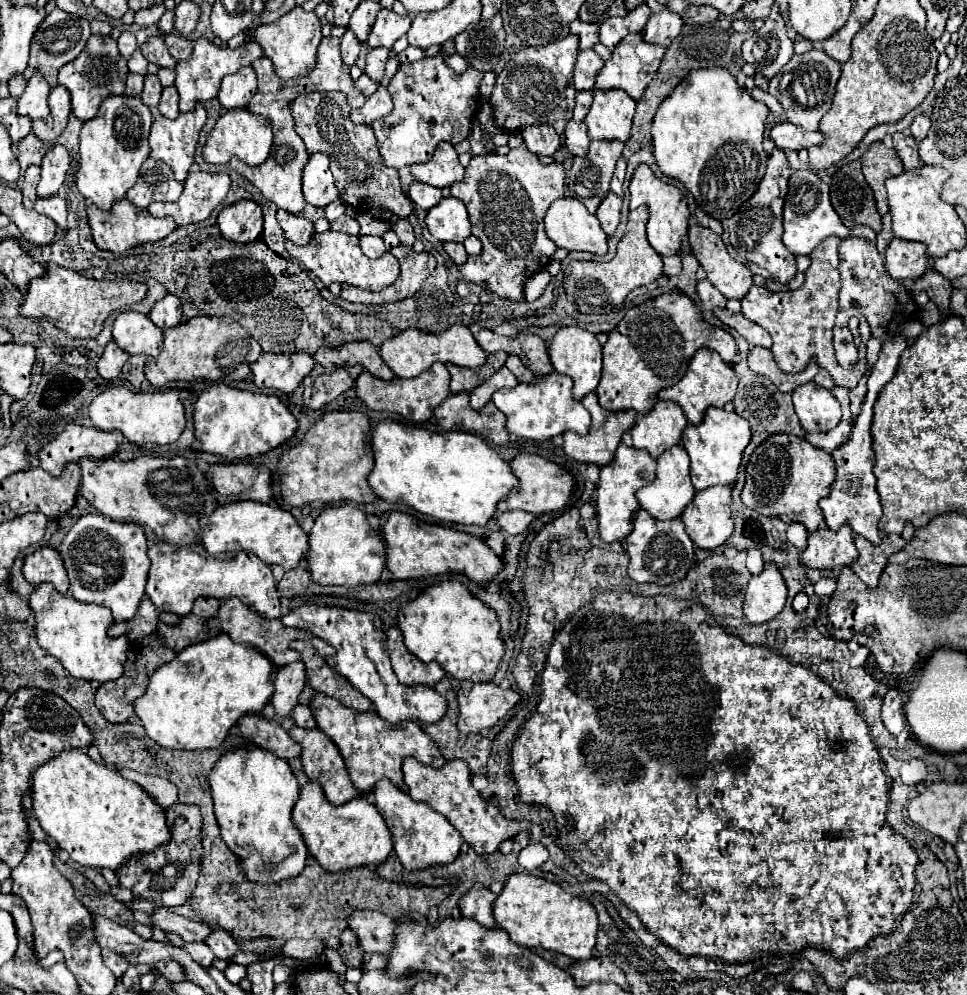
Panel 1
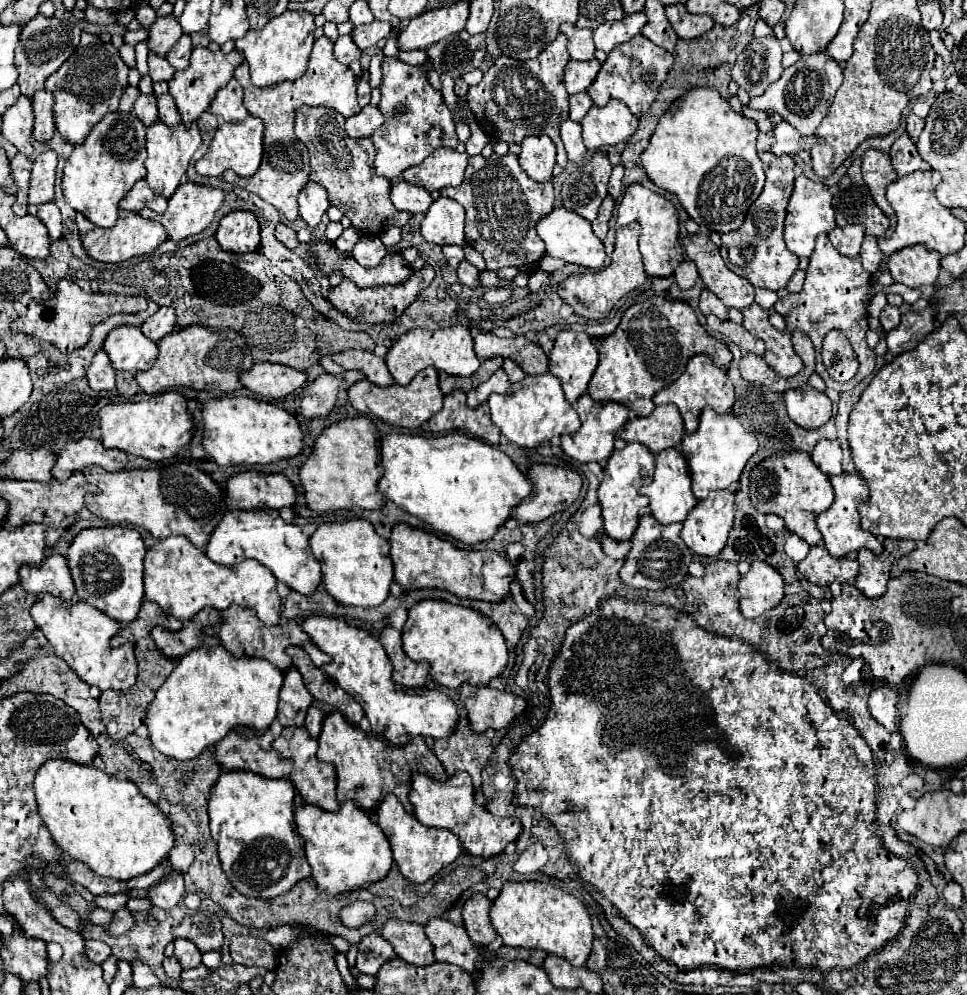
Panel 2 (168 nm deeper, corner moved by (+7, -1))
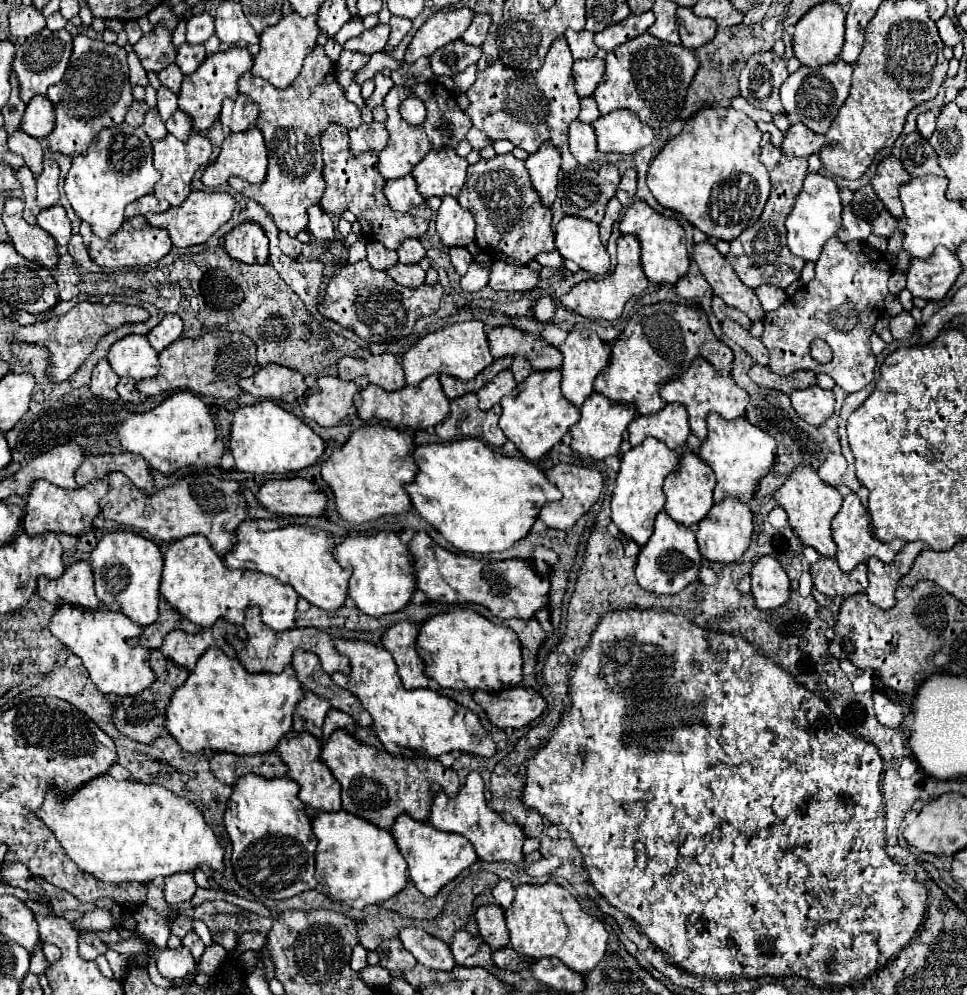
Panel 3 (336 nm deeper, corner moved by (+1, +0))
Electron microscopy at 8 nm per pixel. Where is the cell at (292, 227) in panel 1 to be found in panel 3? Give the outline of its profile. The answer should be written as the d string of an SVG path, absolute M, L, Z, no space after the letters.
M285 231L279 233L279 245L281 245L283 253L287 253L289 257L299 257L299 253L301 253L301 243L295 237L289 237Z

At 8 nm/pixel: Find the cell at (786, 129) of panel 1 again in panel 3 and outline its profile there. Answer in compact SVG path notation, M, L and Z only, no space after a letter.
M793 123L785 133L781 149L785 155L791 155L791 157L807 157L807 155L819 153L825 143L827 139L823 135L813 133L805 125Z

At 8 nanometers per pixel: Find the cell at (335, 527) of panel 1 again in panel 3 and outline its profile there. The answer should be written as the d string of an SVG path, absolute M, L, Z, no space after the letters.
M379 531L377 535L345 537L339 545L335 545L333 557L343 569L351 569L349 597L363 613L379 617L383 613L399 611L409 603L411 593L415 591L411 555L395 533Z

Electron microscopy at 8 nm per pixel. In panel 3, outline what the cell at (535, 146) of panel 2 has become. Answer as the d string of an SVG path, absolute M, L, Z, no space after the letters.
M545 141L541 149L531 153L525 167L531 175L531 183L545 205L551 205L557 197L557 171L561 165L561 153L553 149L551 141Z

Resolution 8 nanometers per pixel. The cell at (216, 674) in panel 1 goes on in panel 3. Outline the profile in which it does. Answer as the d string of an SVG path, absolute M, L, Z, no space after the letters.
M207 649L199 657L195 669L187 681L175 689L165 713L165 729L187 753L199 753L203 749L229 751L229 753L265 753L275 749L279 739L291 729L293 707L301 697L301 683L295 669L287 667L281 673L249 673L237 659L227 657L221 649Z

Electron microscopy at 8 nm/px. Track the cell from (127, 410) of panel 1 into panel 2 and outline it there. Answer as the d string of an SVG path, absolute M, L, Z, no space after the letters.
M163 392L143 402L109 404L101 410L101 434L107 448L117 448L133 456L161 462L177 456L181 448L189 448L193 438L193 416L187 410L187 400L175 392Z

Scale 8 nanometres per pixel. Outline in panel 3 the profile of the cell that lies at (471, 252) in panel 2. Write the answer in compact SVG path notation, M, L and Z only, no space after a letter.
M495 261L491 265L489 287L495 291L529 291L537 285L539 275L523 265L507 265L503 261Z

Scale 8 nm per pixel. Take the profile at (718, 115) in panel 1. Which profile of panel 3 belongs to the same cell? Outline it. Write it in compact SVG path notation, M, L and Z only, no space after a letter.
M707 103L695 111L691 119L685 121L681 133L671 137L653 157L647 171L647 187L663 207L679 211L705 235L731 241L759 219L769 197L771 183L765 165L759 161L759 143L761 131L745 113L735 111L733 107L715 107Z

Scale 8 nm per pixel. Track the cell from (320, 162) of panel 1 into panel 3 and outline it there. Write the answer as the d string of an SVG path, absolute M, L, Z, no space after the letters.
M311 205L307 209L309 213L309 233L313 233L317 239L333 239L335 233L333 233L333 223L331 223L331 217L321 209L321 205Z

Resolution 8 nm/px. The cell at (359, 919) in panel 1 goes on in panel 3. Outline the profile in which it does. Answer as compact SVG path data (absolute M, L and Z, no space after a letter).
M405 927L399 931L399 939L405 945L405 949L417 959L417 963L425 965L433 971L447 971L455 967L453 955L449 951L449 945L441 939L425 933L417 927Z

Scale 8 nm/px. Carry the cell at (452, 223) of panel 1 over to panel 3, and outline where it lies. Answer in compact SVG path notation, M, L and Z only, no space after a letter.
M443 197L435 221L437 235L447 247L467 247L475 241L475 219L455 197Z

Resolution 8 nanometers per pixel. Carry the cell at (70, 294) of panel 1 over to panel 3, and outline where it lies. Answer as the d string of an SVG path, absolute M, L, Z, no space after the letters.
M81 301L71 311L67 311L65 315L51 317L47 321L35 323L35 325L19 327L15 331L15 337L19 341L45 345L51 351L51 355L53 355L53 371L49 371L51 379L53 381L65 381L71 373L75 373L75 369L81 367L81 363L91 355L91 351L95 349L97 341L105 333L109 333L111 329L117 329L123 323L135 323L135 321L147 321L147 319L149 319L149 313L145 309L133 307L133 305L127 305L127 303L113 301L109 305L103 305L103 303Z

